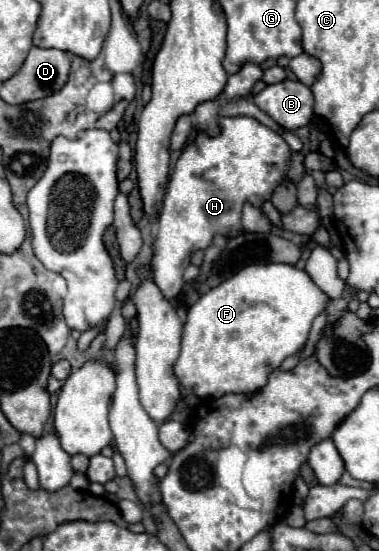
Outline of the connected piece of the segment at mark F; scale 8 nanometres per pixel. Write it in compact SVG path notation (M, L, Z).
M288 263L246 265L218 287L206 291L190 309L182 335L182 351L174 365L178 381L192 389L198 397L222 397L228 393L254 393L268 383L268 377L280 363L296 355L312 329L312 321L320 315L330 297L310 279L304 269Z

